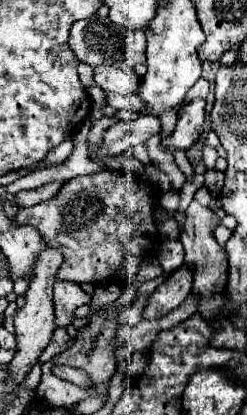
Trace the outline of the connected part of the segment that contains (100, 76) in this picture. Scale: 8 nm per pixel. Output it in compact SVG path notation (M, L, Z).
M98 65L94 67L94 83L104 91L134 95L134 89L138 89L138 75L134 73L134 69L120 71L114 65Z

